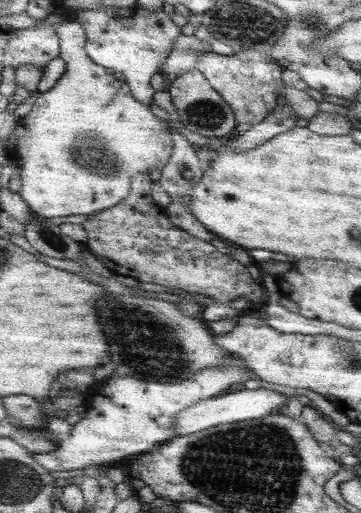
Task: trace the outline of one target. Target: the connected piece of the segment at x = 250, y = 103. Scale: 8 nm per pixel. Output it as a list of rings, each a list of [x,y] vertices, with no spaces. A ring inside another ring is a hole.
[[[238,51],[231,56],[220,56],[214,53],[202,54],[202,58],[196,60],[194,70],[200,72],[207,84],[229,107],[236,124],[241,122],[250,125],[258,124],[274,110],[277,97],[284,88],[280,76],[283,70],[278,62],[270,57],[268,51]]]

